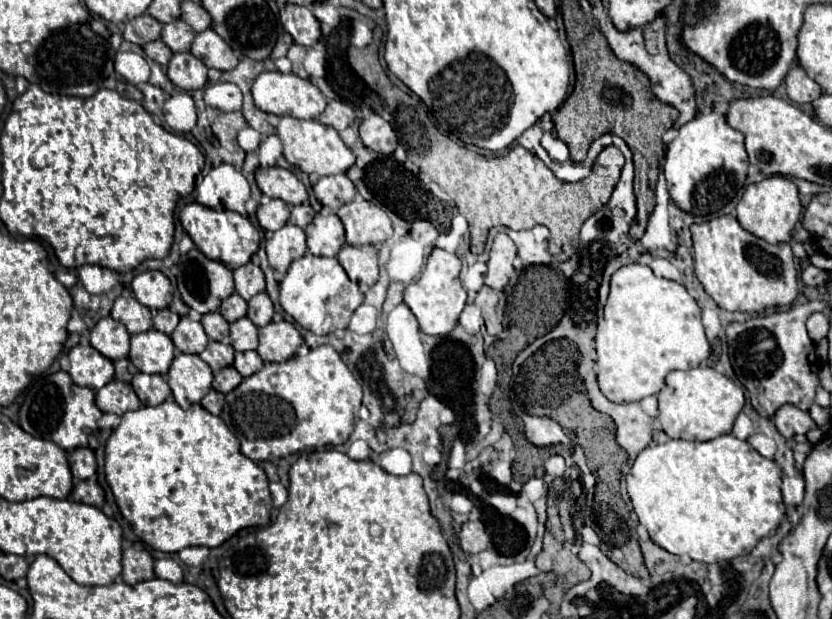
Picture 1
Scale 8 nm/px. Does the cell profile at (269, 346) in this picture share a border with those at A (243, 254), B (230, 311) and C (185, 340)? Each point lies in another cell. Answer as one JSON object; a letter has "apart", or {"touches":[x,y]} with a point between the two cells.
{"A":"apart","B":"apart","C":"apart"}

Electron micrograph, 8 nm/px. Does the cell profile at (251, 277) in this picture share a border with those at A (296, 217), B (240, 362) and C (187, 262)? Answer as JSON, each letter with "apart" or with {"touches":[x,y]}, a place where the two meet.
{"A":"apart","B":"apart","C":{"touches":[233,281]}}

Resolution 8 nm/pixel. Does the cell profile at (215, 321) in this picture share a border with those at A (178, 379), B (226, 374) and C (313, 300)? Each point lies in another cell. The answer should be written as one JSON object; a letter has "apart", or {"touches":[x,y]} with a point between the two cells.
{"A":"apart","B":"apart","C":"apart"}

